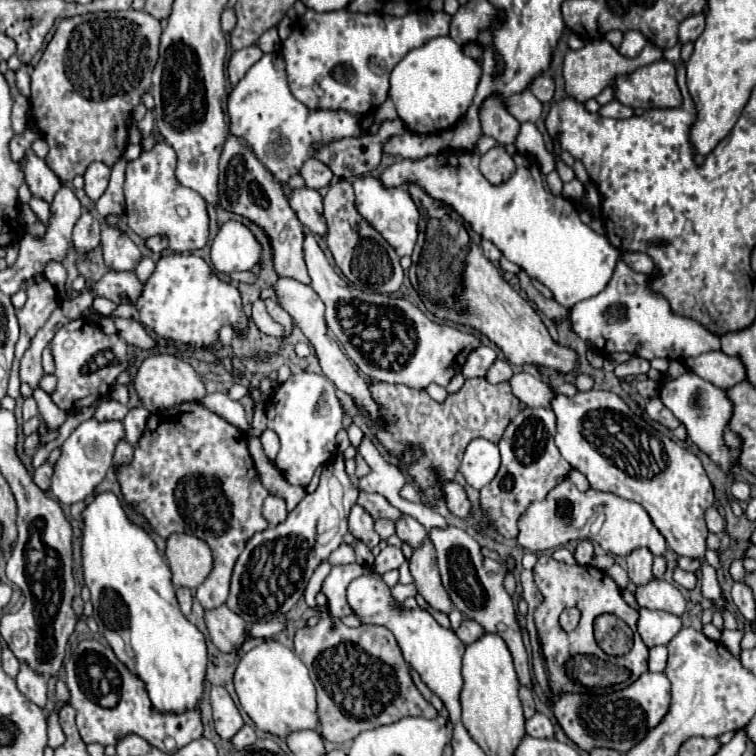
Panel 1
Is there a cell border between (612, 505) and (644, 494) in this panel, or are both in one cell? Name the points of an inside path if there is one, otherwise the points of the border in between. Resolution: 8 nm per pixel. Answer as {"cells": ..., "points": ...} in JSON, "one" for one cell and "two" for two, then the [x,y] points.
{"cells":"two","points":[[590,489],[613,493],[621,498],[641,504],[651,517],[653,524],[665,537],[669,552]]}

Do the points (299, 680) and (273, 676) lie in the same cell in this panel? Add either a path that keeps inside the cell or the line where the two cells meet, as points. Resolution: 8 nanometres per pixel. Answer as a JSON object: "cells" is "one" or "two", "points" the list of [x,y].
{"cells":"one","points":[[286,678]]}

